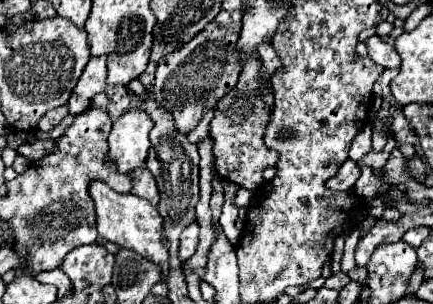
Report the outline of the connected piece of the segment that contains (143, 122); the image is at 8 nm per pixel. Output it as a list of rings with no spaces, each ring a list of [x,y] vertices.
[[[129,109],[113,121],[107,161],[113,163],[119,173],[131,173],[137,167],[145,167],[151,149],[151,127],[151,117],[139,109]]]

